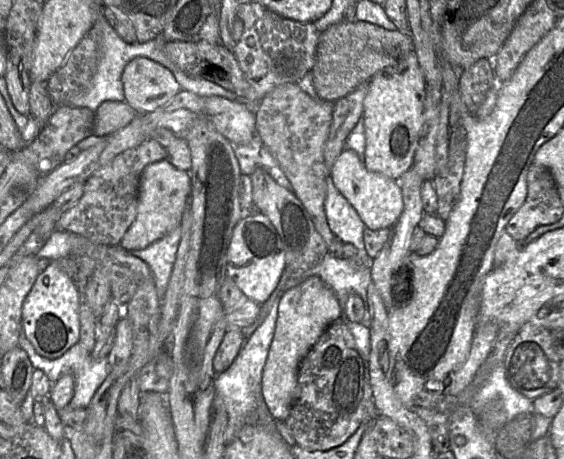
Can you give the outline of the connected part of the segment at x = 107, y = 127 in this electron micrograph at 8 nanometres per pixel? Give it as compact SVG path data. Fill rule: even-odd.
M104 101L95 112L93 132L108 136L129 124L138 114L126 101Z

